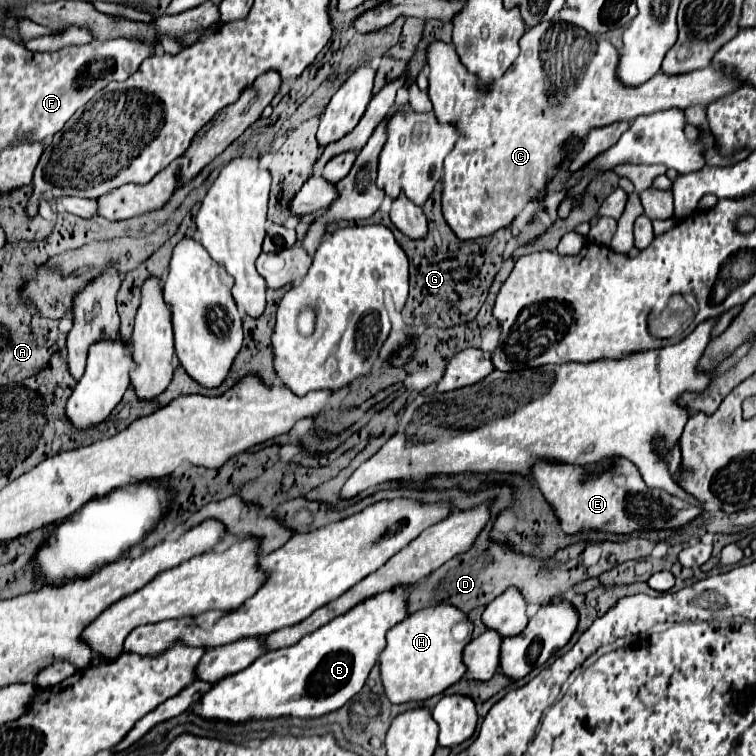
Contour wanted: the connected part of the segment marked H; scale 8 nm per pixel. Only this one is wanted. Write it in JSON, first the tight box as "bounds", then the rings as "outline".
{"bounds":[379,604,471,704],"outline":[[[437,604],[425,610],[417,610],[417,614],[409,614],[387,632],[387,646],[379,656],[379,664],[385,694],[393,704],[427,700],[435,694],[441,694],[465,674],[463,648],[469,644],[471,634],[465,640],[457,640],[453,636],[451,628],[459,620],[467,620],[467,614],[455,606]]]}

